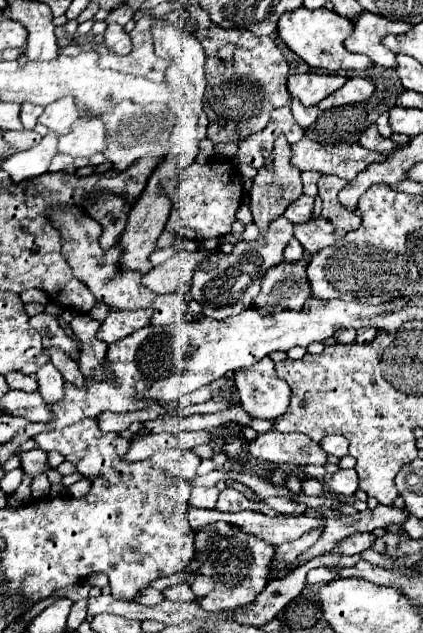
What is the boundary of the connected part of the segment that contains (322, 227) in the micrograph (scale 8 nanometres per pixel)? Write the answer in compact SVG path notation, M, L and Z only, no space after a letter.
M321 176L319 178L319 196L323 198L323 212L305 224L295 226L295 238L301 242L307 254L317 254L329 244L341 240L349 230L357 230L361 218L355 212L345 210L341 202L337 202L337 194L349 182L337 176Z

